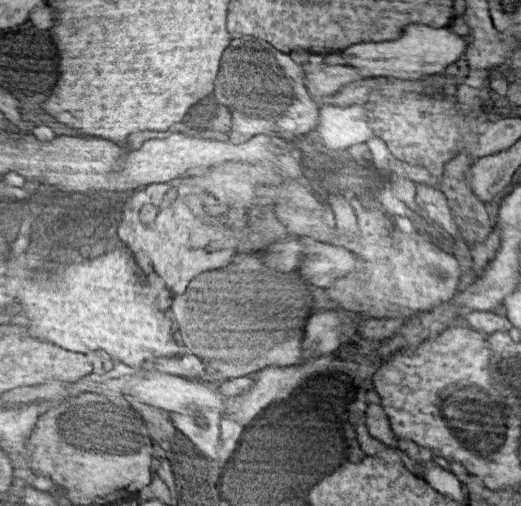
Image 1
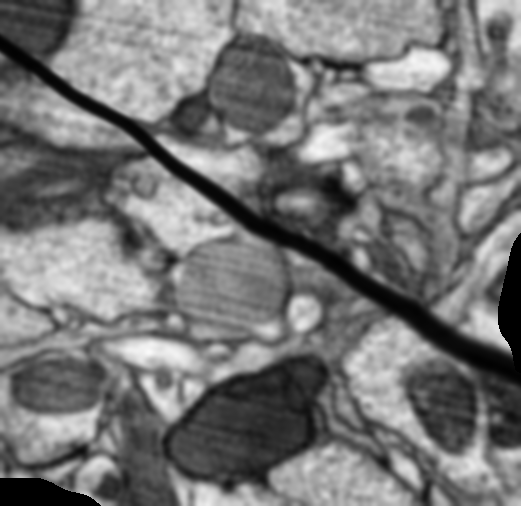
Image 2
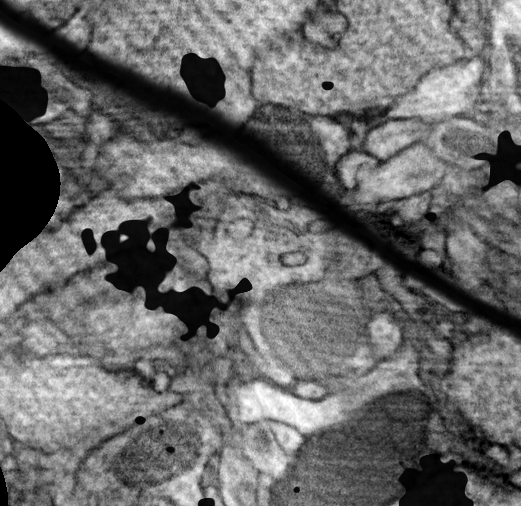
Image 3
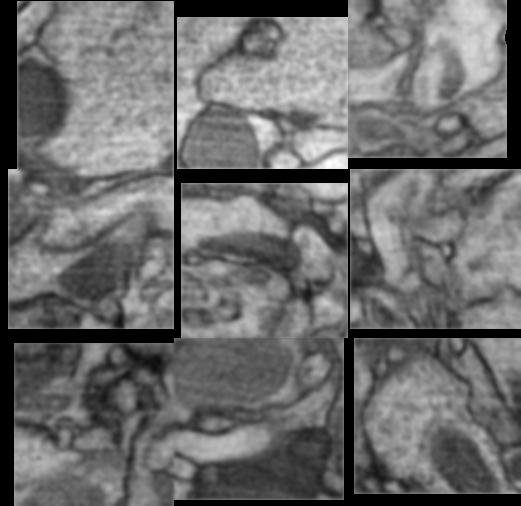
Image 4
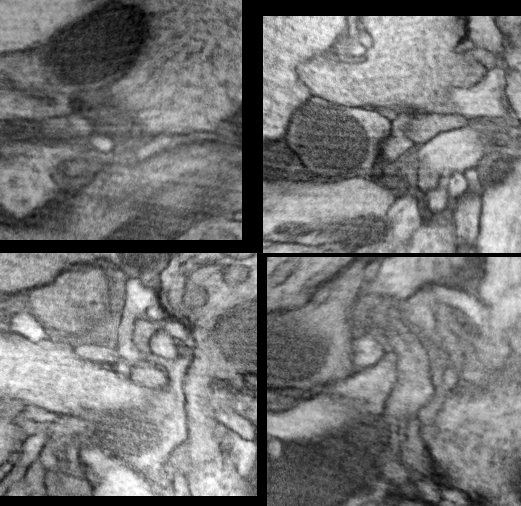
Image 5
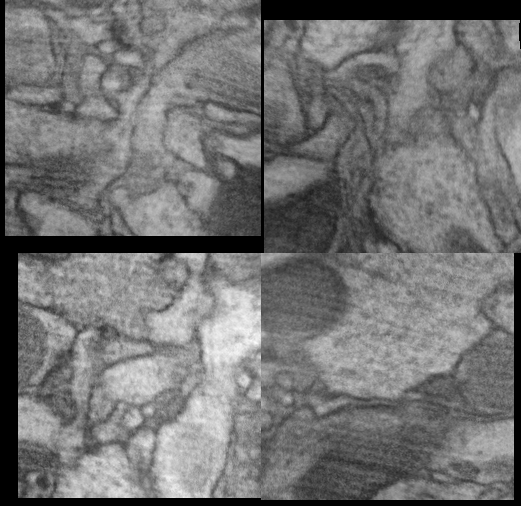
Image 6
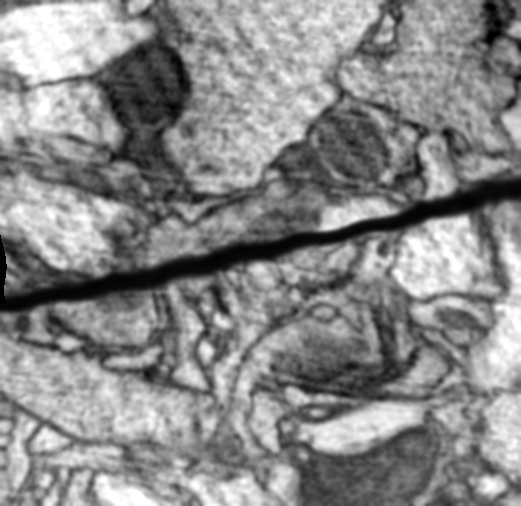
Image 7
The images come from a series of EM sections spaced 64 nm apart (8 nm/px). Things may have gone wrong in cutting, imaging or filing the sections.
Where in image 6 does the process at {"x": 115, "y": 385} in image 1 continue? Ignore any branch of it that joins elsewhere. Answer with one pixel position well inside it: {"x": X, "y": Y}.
{"x": 289, "y": 174}

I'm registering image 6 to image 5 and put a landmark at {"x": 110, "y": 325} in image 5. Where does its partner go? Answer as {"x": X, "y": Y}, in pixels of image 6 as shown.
{"x": 53, "y": 64}

